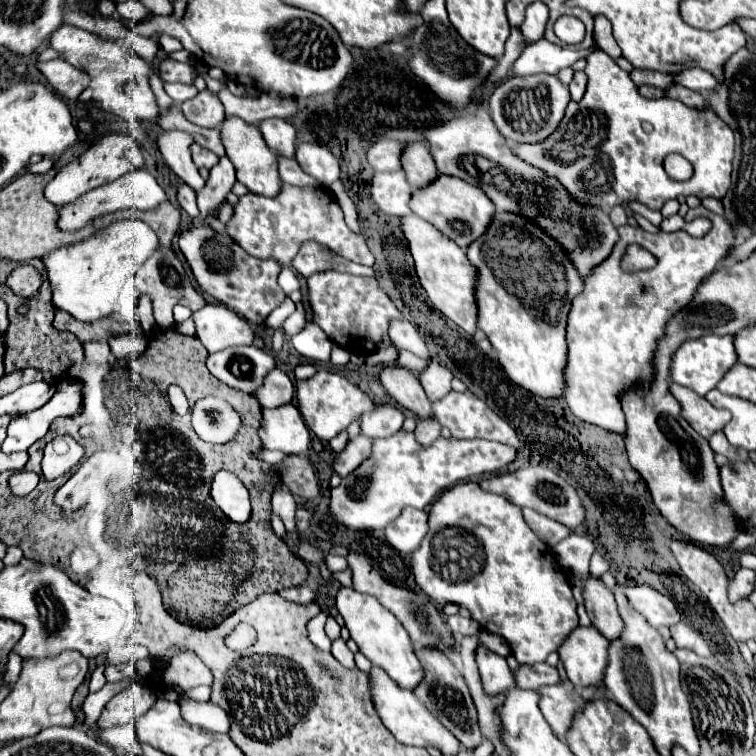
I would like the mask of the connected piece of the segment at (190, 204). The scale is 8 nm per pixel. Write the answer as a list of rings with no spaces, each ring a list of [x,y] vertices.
[[[182,185],[178,189],[178,203],[190,217],[194,217],[194,219],[200,217],[200,211],[198,211],[198,205],[196,205],[196,193],[194,193],[192,187]]]

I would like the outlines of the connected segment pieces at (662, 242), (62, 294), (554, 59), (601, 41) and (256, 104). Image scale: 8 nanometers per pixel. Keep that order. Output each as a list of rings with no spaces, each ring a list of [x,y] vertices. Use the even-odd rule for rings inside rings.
[[[702,205],[696,209],[690,209],[686,213],[684,219],[694,219],[694,217],[708,217],[712,219],[712,231],[706,237],[690,237],[686,231],[674,231],[674,233],[646,233],[640,227],[630,227],[630,225],[622,225],[618,227],[620,233],[620,241],[616,243],[616,249],[612,251],[612,255],[608,257],[608,261],[604,261],[602,265],[598,265],[596,273],[592,273],[592,277],[586,277],[584,281],[584,293],[578,295],[572,301],[572,309],[568,313],[568,333],[566,333],[566,341],[568,341],[568,365],[566,365],[566,391],[564,391],[564,399],[570,407],[570,411],[580,419],[586,421],[590,425],[602,427],[606,431],[624,435],[626,433],[626,421],[624,421],[624,413],[622,413],[622,405],[620,405],[620,397],[630,391],[630,389],[638,389],[638,391],[648,391],[654,375],[656,375],[656,367],[654,367],[654,353],[658,349],[658,339],[664,337],[666,333],[666,325],[672,319],[674,313],[682,311],[684,307],[688,307],[696,295],[698,285],[710,275],[714,273],[714,269],[718,267],[718,263],[730,255],[732,247],[734,247],[734,229],[730,225],[730,221],[726,217],[714,215],[708,209],[704,209]],[[628,245],[640,245],[646,251],[652,251],[652,255],[658,259],[656,267],[646,269],[646,271],[636,271],[636,273],[628,273],[620,267],[620,261],[624,257],[624,249]]]
[[[126,219],[110,225],[88,241],[52,251],[44,259],[44,265],[54,293],[54,305],[84,323],[110,317],[118,309],[116,299],[122,291],[122,285],[130,277],[134,277],[138,265],[146,261],[156,245],[158,237],[146,223],[138,219]]]
[[[542,37],[536,43],[530,43],[522,51],[522,55],[514,61],[512,73],[514,75],[536,75],[536,73],[556,75],[560,69],[574,65],[574,61],[578,61],[580,57],[586,57],[594,49],[598,49],[598,47],[594,45],[584,51],[574,51],[568,47],[558,47],[550,41],[544,41],[544,37]]]
[[[597,15],[594,18],[594,41],[604,53],[608,53],[612,59],[622,57],[622,49],[614,41],[612,25],[606,17]]]
[[[228,89],[220,91],[220,101],[226,107],[226,117],[236,115],[250,125],[258,125],[268,117],[290,119],[298,113],[298,101],[290,97],[282,97],[280,93],[262,93],[258,99],[236,97]]]

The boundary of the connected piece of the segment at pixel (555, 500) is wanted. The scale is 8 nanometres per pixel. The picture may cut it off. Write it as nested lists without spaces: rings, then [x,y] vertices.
[[[526,467],[518,469],[514,473],[492,477],[486,481],[478,481],[478,485],[488,493],[498,493],[512,501],[518,507],[530,507],[538,513],[544,513],[546,517],[552,517],[554,521],[560,521],[562,525],[568,525],[570,529],[578,527],[584,521],[584,505],[580,505],[580,497],[576,497],[576,491],[552,469],[546,467]]]

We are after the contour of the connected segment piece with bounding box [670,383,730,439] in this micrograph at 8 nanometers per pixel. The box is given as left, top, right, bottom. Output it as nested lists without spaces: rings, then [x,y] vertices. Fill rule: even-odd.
[[[670,383],[670,393],[682,405],[682,417],[696,433],[706,439],[710,439],[712,433],[724,429],[724,425],[730,421],[730,413],[726,409],[714,407],[704,397],[692,393],[692,389],[686,389],[678,383]]]

